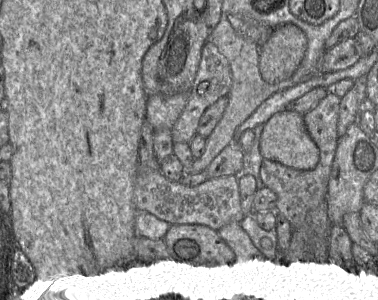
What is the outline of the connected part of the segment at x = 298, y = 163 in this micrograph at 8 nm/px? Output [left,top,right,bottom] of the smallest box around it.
[260,110,320,171]

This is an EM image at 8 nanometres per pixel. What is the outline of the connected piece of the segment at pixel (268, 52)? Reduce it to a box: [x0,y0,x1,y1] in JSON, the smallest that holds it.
[259,24,307,84]

